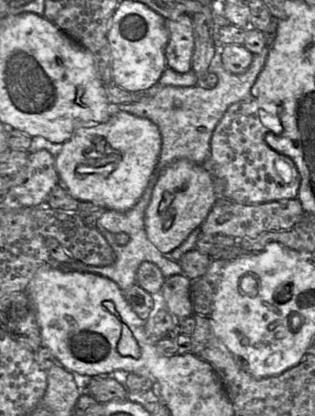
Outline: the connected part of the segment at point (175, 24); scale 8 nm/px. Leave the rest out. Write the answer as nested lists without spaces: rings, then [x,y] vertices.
[[[191,16],[166,20],[168,42],[165,51],[166,67],[177,73],[191,70],[194,52],[194,29]]]

